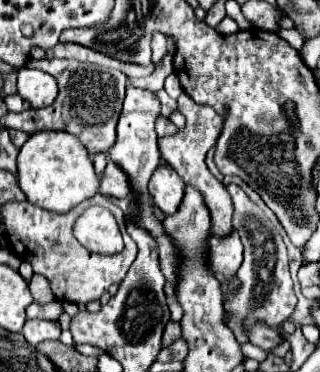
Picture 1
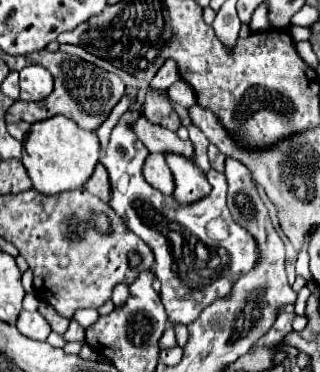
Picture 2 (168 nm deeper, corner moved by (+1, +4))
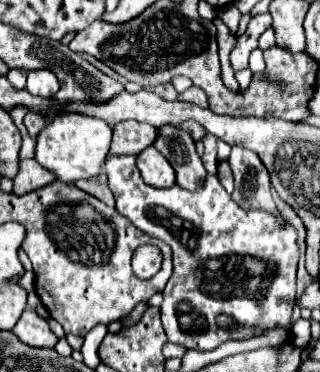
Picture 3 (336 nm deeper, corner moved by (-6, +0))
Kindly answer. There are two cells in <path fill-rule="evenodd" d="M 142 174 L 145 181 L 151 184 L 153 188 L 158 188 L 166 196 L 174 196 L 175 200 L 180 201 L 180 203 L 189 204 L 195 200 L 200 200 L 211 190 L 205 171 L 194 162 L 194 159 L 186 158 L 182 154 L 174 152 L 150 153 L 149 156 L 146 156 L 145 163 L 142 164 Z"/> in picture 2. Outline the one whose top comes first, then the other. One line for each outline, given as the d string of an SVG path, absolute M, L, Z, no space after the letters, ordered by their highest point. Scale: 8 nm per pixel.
M167 152L164 154L166 164L172 172L175 189L172 196L180 203L189 204L205 197L211 186L204 170L194 162L194 159L186 158L182 154Z
M150 153L142 164L142 174L145 181L153 188L158 188L166 196L172 195L175 189L174 179L162 153Z

